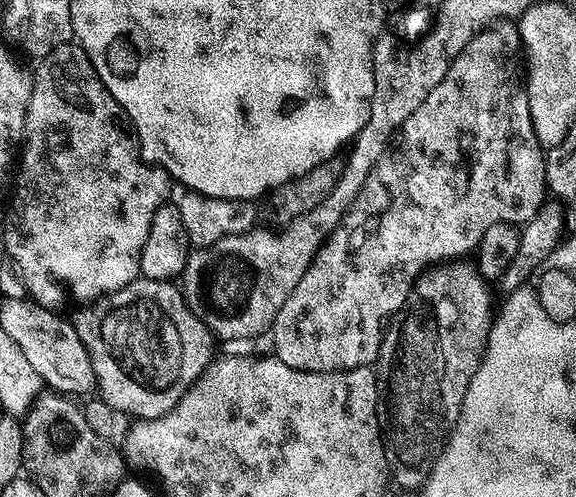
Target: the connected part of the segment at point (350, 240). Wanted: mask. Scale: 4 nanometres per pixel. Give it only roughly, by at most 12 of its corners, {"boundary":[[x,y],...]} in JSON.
{"boundary":[[479,32],[274,318],[377,363],[443,260],[548,198],[522,37]]}

